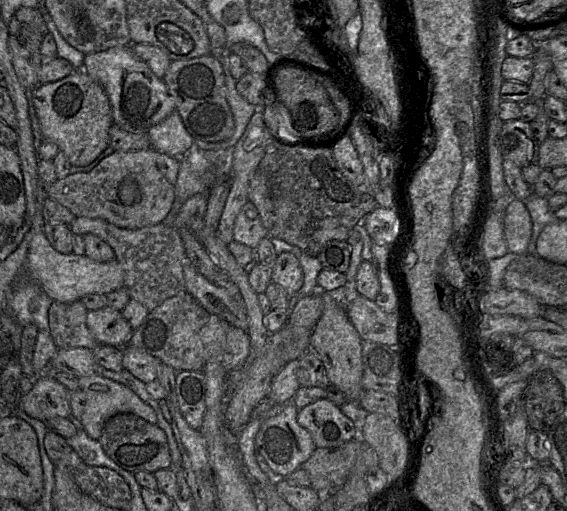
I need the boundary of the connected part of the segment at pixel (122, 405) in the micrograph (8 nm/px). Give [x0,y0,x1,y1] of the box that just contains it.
[79,374,156,440]

